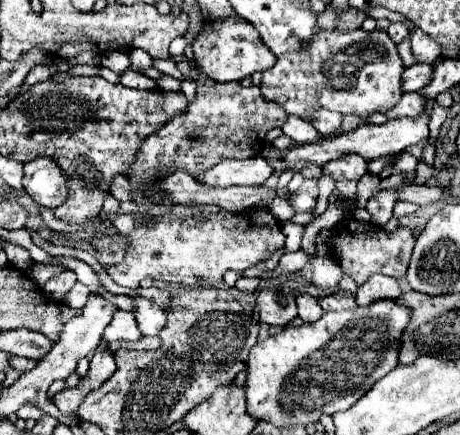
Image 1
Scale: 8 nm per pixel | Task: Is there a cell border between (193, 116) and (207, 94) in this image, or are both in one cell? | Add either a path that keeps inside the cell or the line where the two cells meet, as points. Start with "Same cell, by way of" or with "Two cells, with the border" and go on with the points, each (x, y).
Same cell, by way of (200, 106)

